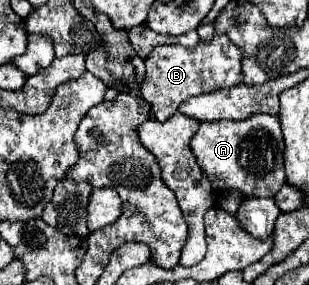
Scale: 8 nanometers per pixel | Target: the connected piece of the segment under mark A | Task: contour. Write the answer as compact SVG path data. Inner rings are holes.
M255 114L247 120L201 123L189 146L213 190L233 188L241 190L245 196L275 196L277 190L287 182L283 166L283 134L275 116Z

